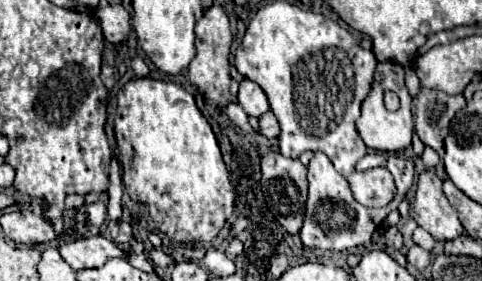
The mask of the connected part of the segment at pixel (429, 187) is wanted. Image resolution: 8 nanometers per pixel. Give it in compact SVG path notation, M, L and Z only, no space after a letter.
M424 171L418 177L412 217L436 241L452 241L464 233L456 209L448 203L442 191L442 181L432 171Z

